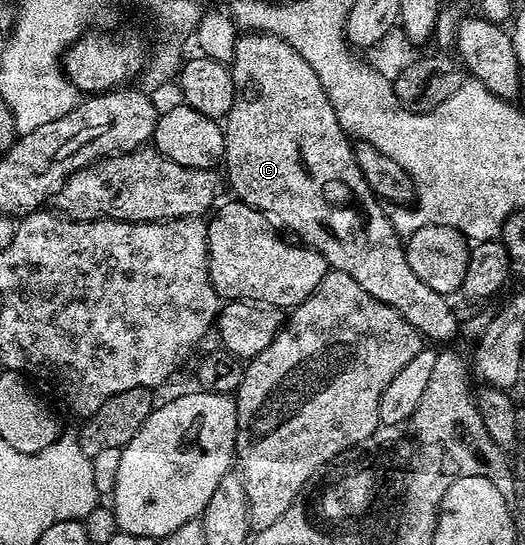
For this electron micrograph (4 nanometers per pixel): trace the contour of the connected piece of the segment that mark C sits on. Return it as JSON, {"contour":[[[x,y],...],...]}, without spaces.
{"contour":[[[244,33],[239,36],[230,66],[232,80],[234,81],[234,105],[230,109],[226,122],[223,124],[224,158],[222,167],[226,172],[227,186],[229,183],[232,186],[233,193],[236,194],[233,196],[239,202],[263,211],[265,215],[275,220],[281,228],[289,227],[297,235],[293,236],[301,244],[310,246],[318,253],[322,253],[322,257],[328,262],[331,270],[346,273],[346,277],[354,277],[354,281],[358,281],[358,285],[362,285],[362,289],[366,289],[366,293],[370,293],[370,297],[390,305],[390,309],[397,311],[411,327],[420,332],[425,340],[433,339],[434,342],[440,343],[436,345],[444,345],[447,344],[444,343],[447,339],[457,338],[458,318],[456,319],[455,309],[448,304],[450,302],[449,296],[435,292],[434,289],[426,285],[425,281],[422,281],[422,278],[414,273],[413,269],[410,269],[402,237],[394,229],[385,204],[377,199],[375,193],[370,189],[370,185],[366,185],[366,177],[362,177],[362,169],[358,169],[358,161],[352,152],[353,140],[340,123],[339,115],[334,113],[334,105],[330,105],[330,97],[326,97],[326,89],[322,89],[322,81],[318,81],[318,76],[314,73],[314,69],[310,69],[310,64],[299,53],[294,53],[294,49],[290,49],[290,45],[286,45],[286,41],[282,41],[278,37]]]}

